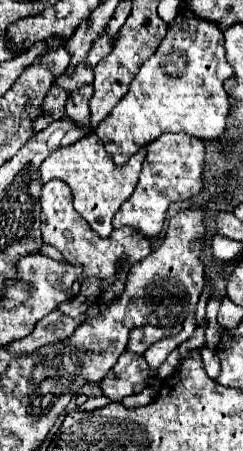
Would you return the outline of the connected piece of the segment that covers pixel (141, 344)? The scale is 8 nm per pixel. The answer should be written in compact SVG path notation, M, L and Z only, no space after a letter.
M144 326L144 328L136 328L130 332L130 340L128 340L128 350L136 352L136 354L144 354L154 342L178 334L180 326L172 326L172 328L154 328L154 326Z

